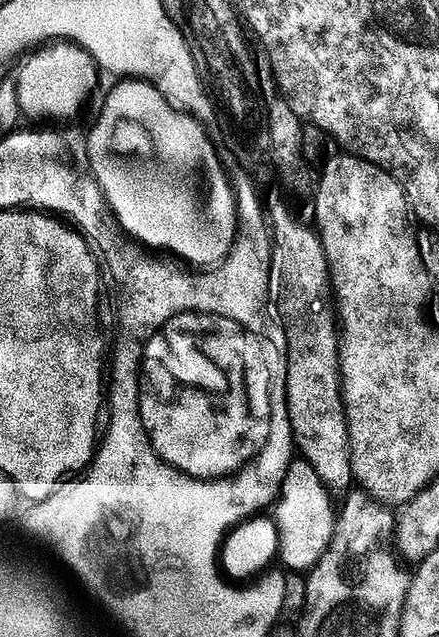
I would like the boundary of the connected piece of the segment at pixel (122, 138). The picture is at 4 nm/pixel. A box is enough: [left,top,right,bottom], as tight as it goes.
[86,78,237,268]

